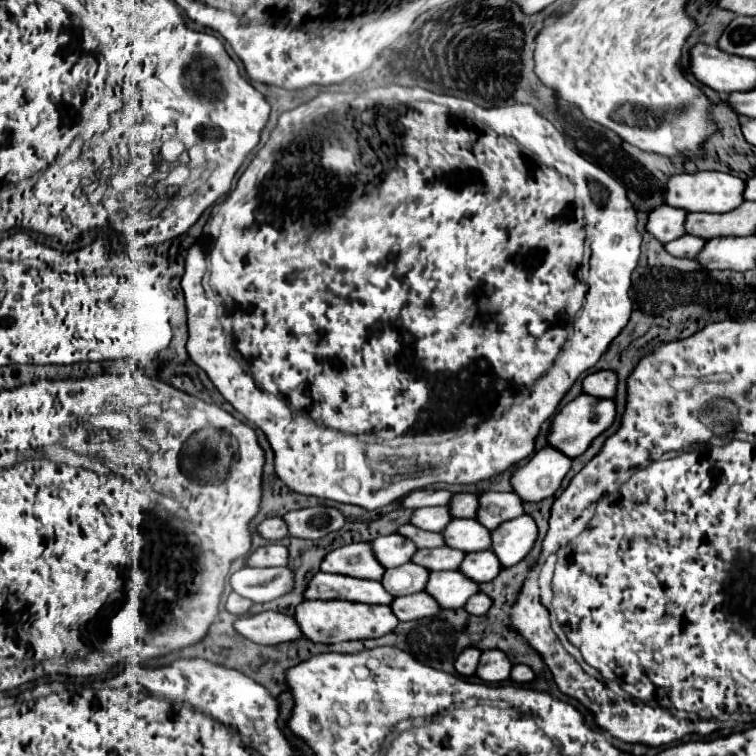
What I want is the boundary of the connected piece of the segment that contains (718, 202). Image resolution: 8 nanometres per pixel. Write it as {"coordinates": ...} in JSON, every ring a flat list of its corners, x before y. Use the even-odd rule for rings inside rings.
{"coordinates":[[697,171,697,173,681,173,673,175,667,183,667,193,665,193,665,203,671,207,679,207,685,211,707,211,707,213,727,213,739,207,745,197,745,179,729,175,729,173,719,173,719,171]]}

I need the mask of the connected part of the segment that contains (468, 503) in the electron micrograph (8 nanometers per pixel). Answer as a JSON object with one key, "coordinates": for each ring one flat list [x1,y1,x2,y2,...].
{"coordinates":[[457,493,449,503,453,517,475,517,479,509,479,495,475,493]]}

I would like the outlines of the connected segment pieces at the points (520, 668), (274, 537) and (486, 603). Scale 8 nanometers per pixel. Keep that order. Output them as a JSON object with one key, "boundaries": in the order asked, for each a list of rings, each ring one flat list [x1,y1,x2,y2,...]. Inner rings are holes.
{"boundaries":[[[515,665,511,669,511,679,517,683,529,683,535,677,535,673,527,665]],[[269,517,265,519,259,529,257,529,265,539,269,541,281,541,283,537,289,535,289,529,287,529,287,523,283,517]],[[477,593,473,595,473,599,469,599,469,603,465,605,465,609,471,613,471,615,485,615,493,605,493,599,485,593]]]}

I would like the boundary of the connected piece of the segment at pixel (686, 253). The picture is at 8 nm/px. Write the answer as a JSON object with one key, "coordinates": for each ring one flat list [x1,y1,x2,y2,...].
{"coordinates":[[685,235,681,239,675,239,673,243,667,243,665,247,675,257,695,259,705,245,707,245,707,239,701,239,701,237,695,237,695,235]]}

